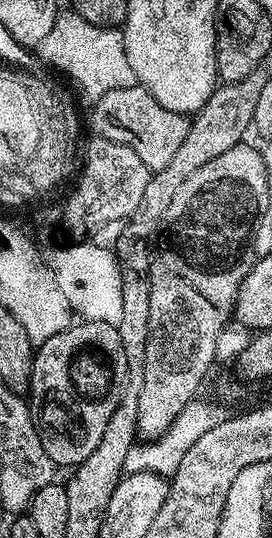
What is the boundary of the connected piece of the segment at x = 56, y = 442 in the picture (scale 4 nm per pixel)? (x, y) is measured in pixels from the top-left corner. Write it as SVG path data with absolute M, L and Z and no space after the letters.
M92 320L76 322L72 327L62 330L62 334L46 338L46 342L42 342L35 349L32 380L26 392L29 397L32 395L31 414L42 440L42 447L56 466L78 465L97 449L111 415L122 398L126 372L126 355L115 324Z

